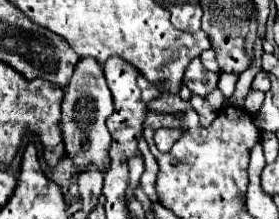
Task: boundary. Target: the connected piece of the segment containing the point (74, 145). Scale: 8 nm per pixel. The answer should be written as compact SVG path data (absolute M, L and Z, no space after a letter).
M83 57L75 67L73 79L67 87L67 95L63 97L61 105L61 135L65 141L65 155L71 157L77 173L83 173L89 165L95 165L105 173L105 165L109 165L109 145L111 135L105 127L107 117L113 113L113 97L107 87L105 75L101 65L91 59Z

